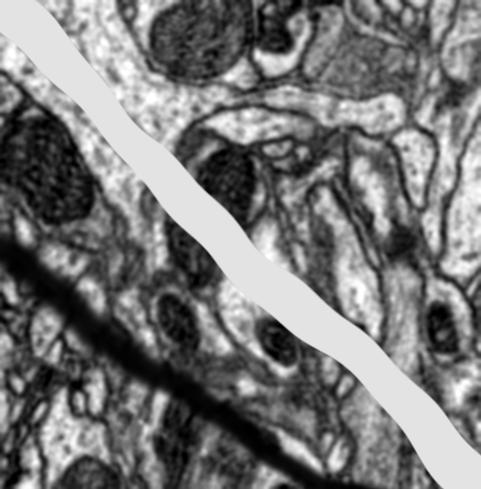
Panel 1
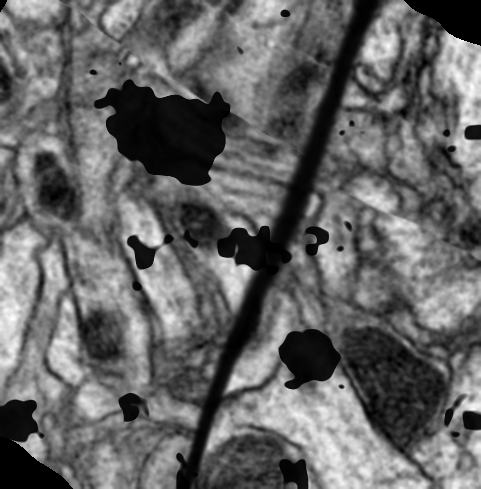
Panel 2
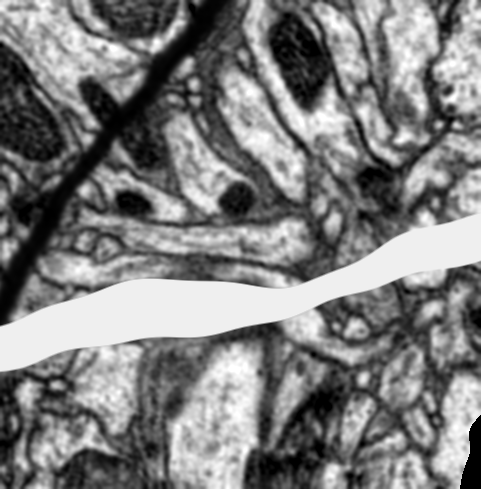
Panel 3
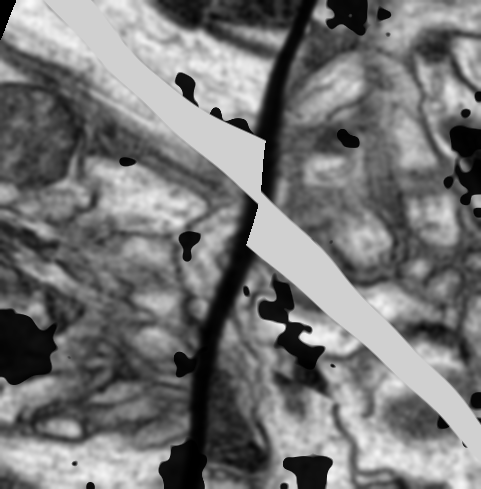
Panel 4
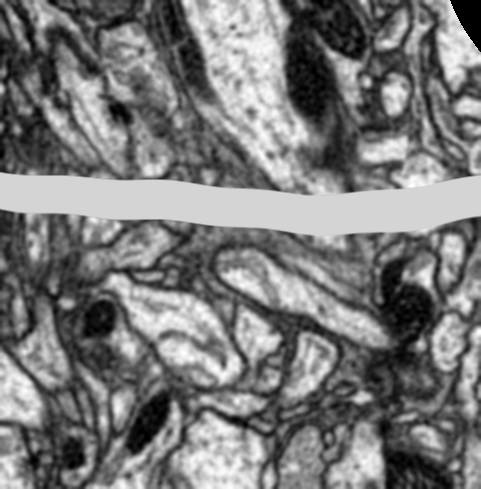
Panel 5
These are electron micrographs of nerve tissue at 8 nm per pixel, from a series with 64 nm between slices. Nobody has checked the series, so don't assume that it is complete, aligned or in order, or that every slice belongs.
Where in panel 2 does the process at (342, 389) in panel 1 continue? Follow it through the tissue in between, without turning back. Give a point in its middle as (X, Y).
(123, 173)

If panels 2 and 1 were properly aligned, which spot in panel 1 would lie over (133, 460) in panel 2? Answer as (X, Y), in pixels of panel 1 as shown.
(348, 51)

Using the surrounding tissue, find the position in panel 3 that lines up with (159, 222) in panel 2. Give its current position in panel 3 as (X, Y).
(283, 197)

